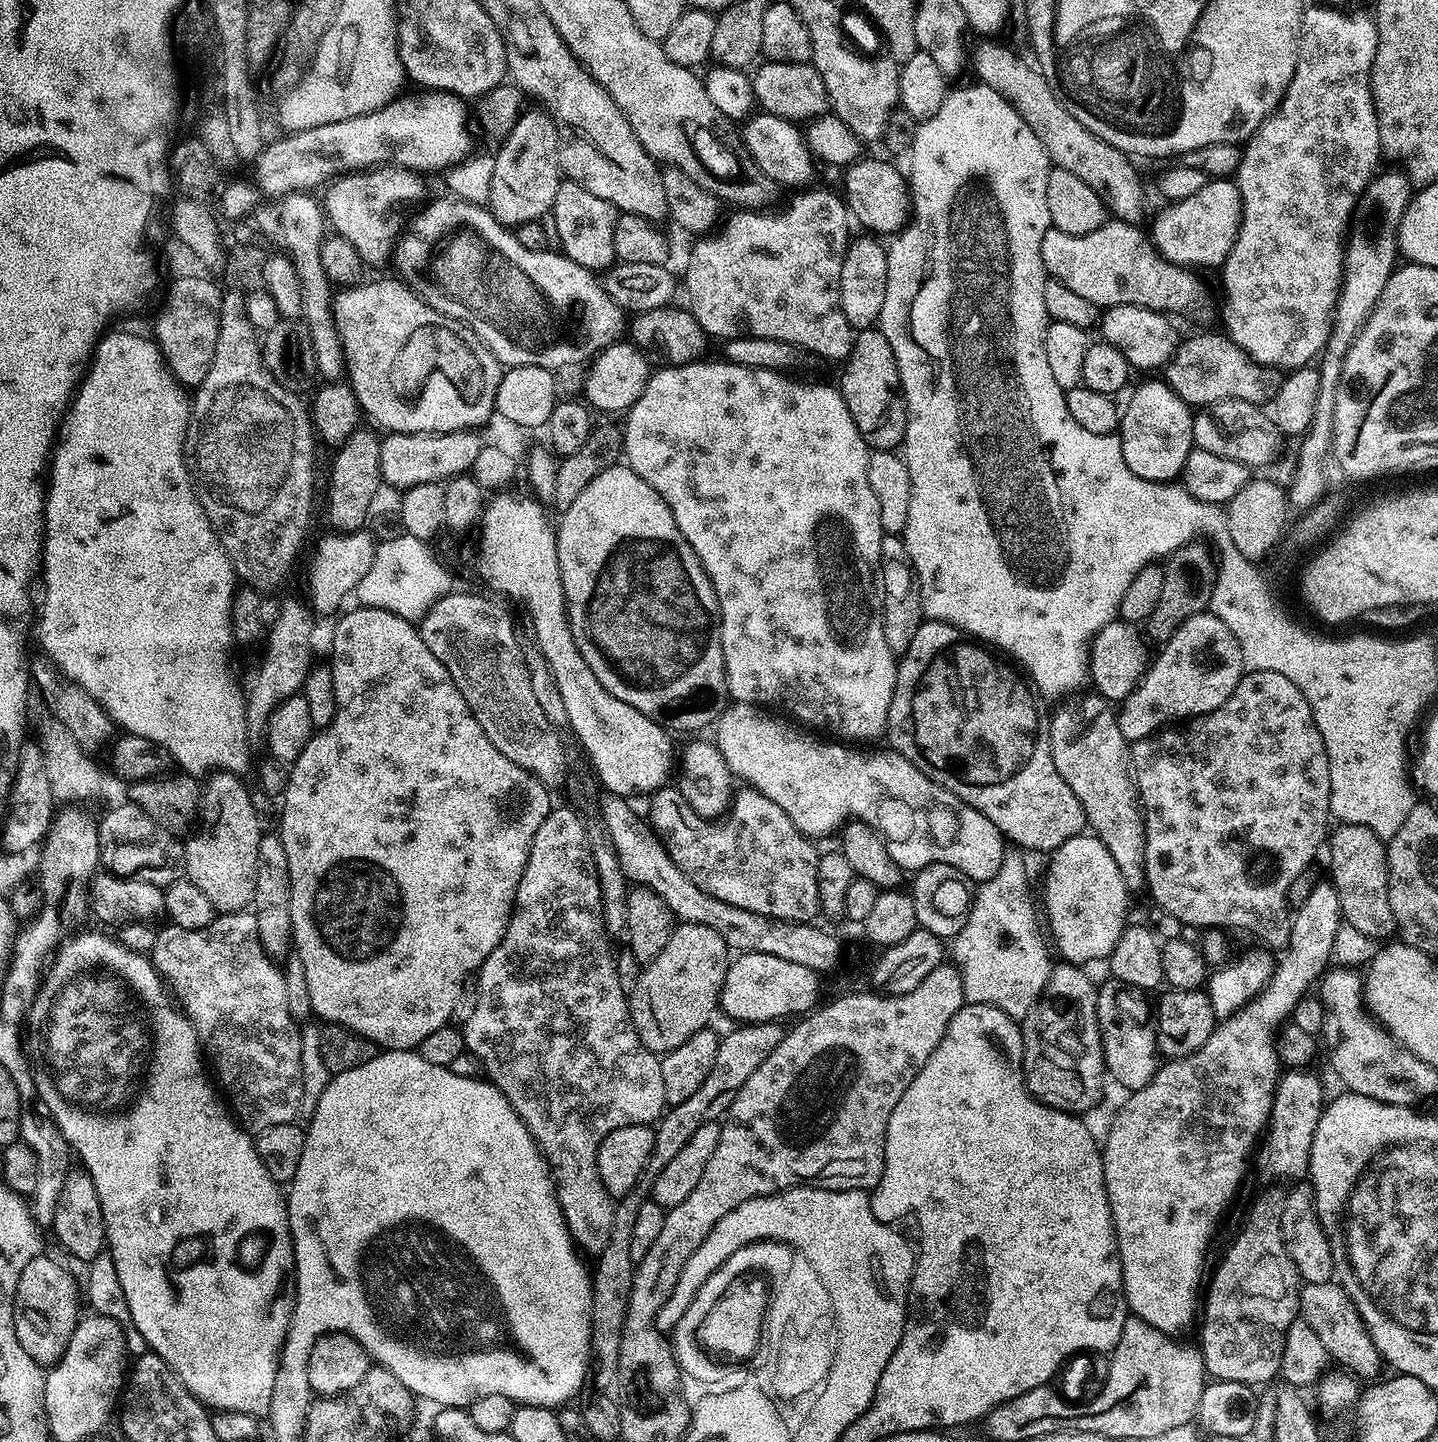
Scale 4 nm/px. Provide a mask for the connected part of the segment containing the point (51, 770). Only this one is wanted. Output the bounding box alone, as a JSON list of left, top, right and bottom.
[40,721,129,809]

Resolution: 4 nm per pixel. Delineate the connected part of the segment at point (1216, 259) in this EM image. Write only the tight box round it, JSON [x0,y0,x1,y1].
[1152,179,1242,269]

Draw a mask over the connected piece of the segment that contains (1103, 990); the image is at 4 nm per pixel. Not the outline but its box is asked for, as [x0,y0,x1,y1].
[1096,978,1158,1093]

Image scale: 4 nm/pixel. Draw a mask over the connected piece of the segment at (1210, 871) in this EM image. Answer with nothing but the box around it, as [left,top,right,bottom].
[1130,670,1332,949]

